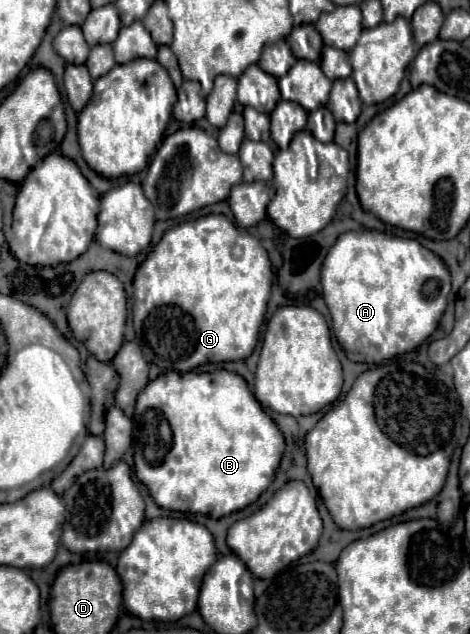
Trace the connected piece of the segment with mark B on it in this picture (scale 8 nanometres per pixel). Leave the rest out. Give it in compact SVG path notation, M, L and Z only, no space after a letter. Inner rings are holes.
M227 369L212 373L167 371L159 375L143 389L143 393L139 393L133 425L137 479L147 485L159 507L181 513L225 517L245 509L271 485L285 449L279 427L263 411L245 379Z

